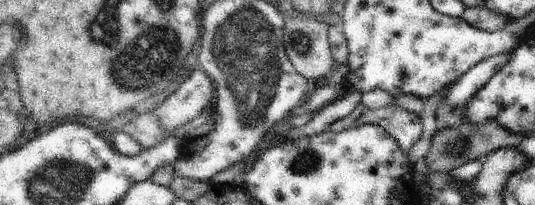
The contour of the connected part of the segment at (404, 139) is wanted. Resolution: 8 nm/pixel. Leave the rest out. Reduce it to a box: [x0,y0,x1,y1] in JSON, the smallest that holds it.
[327,104,421,152]

